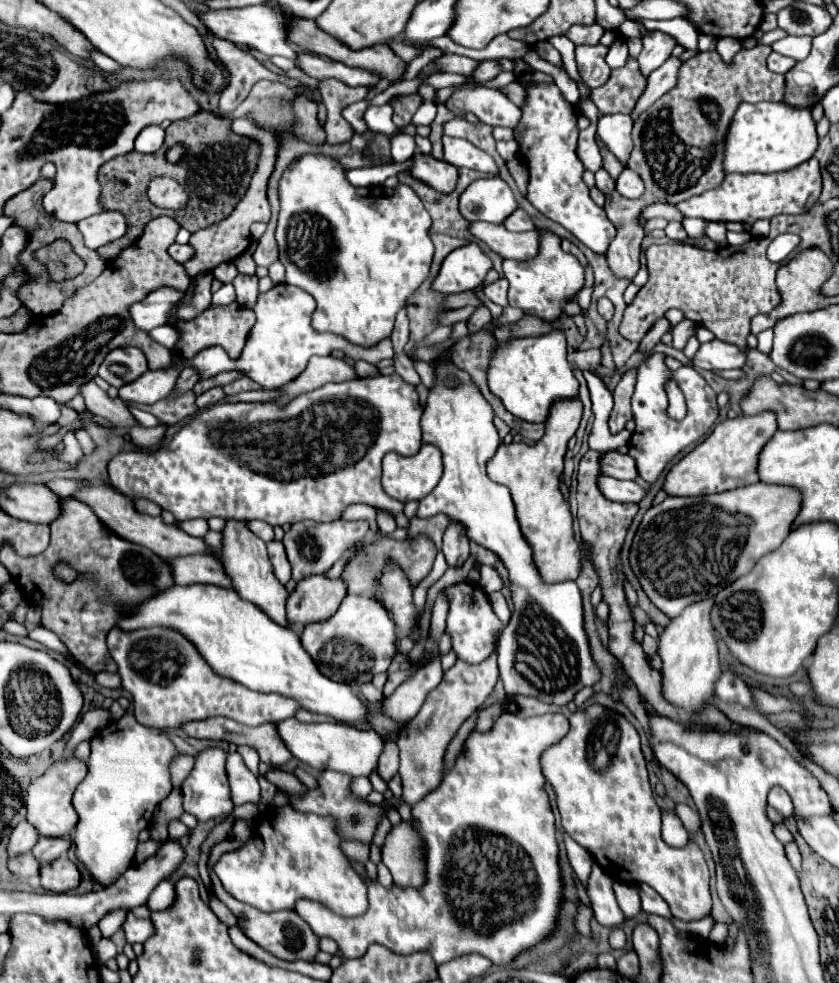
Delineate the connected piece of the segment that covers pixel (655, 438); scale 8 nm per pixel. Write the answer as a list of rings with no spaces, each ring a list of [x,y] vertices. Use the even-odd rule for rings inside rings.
[[[652,352],[648,354],[642,364],[638,366],[638,384],[632,396],[632,414],[636,422],[636,430],[628,442],[628,454],[636,460],[638,476],[642,476],[648,484],[652,484],[660,472],[666,468],[666,464],[686,446],[700,440],[708,434],[708,430],[714,426],[718,418],[718,404],[716,404],[716,392],[706,384],[706,380],[690,366],[682,366],[678,370],[670,370],[664,364],[664,354]],[[666,382],[676,382],[678,388],[686,396],[688,414],[684,420],[676,422],[666,414],[668,408],[668,396],[666,396]]]

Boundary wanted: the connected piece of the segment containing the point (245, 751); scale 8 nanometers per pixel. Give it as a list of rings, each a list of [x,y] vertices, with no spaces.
[[[240,746],[237,752],[242,756],[246,766],[250,771],[258,777],[258,766],[260,763],[260,758],[257,751],[249,746]]]

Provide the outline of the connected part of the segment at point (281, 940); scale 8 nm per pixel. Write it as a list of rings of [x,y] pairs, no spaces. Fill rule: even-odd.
[[[210,872],[210,878],[214,882],[214,892],[216,898],[222,900],[232,914],[238,918],[238,926],[242,928],[242,932],[252,938],[256,944],[260,944],[264,950],[268,950],[270,954],[282,958],[282,960],[314,960],[314,956],[320,952],[320,938],[316,938],[316,934],[312,934],[312,928],[308,926],[308,922],[304,922],[296,910],[280,910],[280,912],[272,912],[272,914],[264,914],[244,902],[238,902],[236,898],[232,898],[220,884],[220,880],[216,878],[216,874]]]

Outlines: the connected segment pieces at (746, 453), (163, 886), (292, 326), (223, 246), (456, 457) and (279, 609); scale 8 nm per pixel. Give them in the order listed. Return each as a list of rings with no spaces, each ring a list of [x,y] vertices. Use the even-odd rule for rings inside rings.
[[[772,412],[758,416],[736,416],[732,420],[716,424],[712,434],[702,444],[698,444],[690,454],[686,454],[678,464],[670,468],[662,490],[668,496],[706,496],[758,482],[758,454],[776,430],[778,424]]]
[[[162,880],[162,882],[152,890],[152,894],[150,894],[150,898],[148,898],[148,908],[150,908],[152,912],[164,910],[164,908],[168,908],[168,906],[174,902],[174,898],[176,898],[176,894],[174,894],[174,884],[172,884],[170,880]]]
[[[276,284],[268,292],[258,296],[258,302],[254,306],[256,312],[256,324],[252,326],[246,346],[242,350],[240,360],[225,360],[225,350],[220,346],[210,346],[208,350],[202,350],[188,362],[188,358],[180,358],[186,366],[196,366],[200,370],[200,378],[212,378],[214,374],[222,370],[242,370],[248,378],[258,382],[262,388],[280,388],[292,378],[300,374],[300,370],[306,368],[308,360],[312,356],[326,356],[332,350],[344,350],[346,356],[354,360],[366,360],[372,364],[378,364],[384,358],[393,358],[394,350],[390,338],[382,340],[376,346],[362,348],[356,344],[350,344],[346,338],[340,338],[336,334],[318,334],[312,330],[312,310],[314,310],[314,298],[290,284]]]
[[[238,118],[232,122],[232,130],[240,136],[246,136],[246,138],[252,138],[254,142],[258,142],[260,146],[260,158],[258,158],[258,168],[256,168],[256,174],[252,176],[252,182],[248,186],[248,192],[244,194],[244,198],[236,204],[234,212],[216,222],[216,226],[208,226],[204,230],[198,230],[190,236],[190,246],[196,248],[196,254],[184,264],[188,276],[196,276],[196,274],[204,274],[204,272],[212,272],[218,264],[222,262],[230,262],[234,260],[236,256],[240,256],[248,244],[250,244],[250,224],[252,222],[268,222],[270,220],[270,204],[268,204],[268,198],[266,198],[266,184],[268,184],[268,178],[274,170],[274,162],[276,162],[276,136],[272,136],[274,132],[272,130],[262,130],[262,128],[256,128],[250,120],[246,118]]]
[[[442,350],[440,358],[432,364],[436,380],[430,388],[422,416],[422,442],[436,444],[442,450],[444,474],[432,494],[420,500],[418,516],[430,518],[444,512],[448,518],[464,524],[470,540],[502,558],[510,572],[514,598],[512,620],[498,642],[498,668],[504,690],[508,696],[536,696],[542,702],[564,706],[576,694],[576,674],[582,686],[592,686],[600,678],[582,626],[582,596],[576,582],[542,584],[532,562],[532,550],[516,522],[510,492],[492,482],[486,474],[486,462],[500,446],[498,430],[492,424],[494,410],[472,382],[470,374],[452,364],[448,356],[450,350]],[[448,378],[456,378],[456,386],[448,386]]]
[[[226,520],[222,536],[224,536],[224,558],[222,558],[222,562],[224,562],[226,574],[234,582],[234,590],[244,600],[260,606],[276,624],[290,626],[290,622],[286,620],[286,610],[284,610],[288,592],[280,582],[276,582],[276,578],[272,574],[272,564],[270,564],[270,558],[266,554],[266,544],[256,534],[250,532],[246,520],[242,520],[242,522]]]

